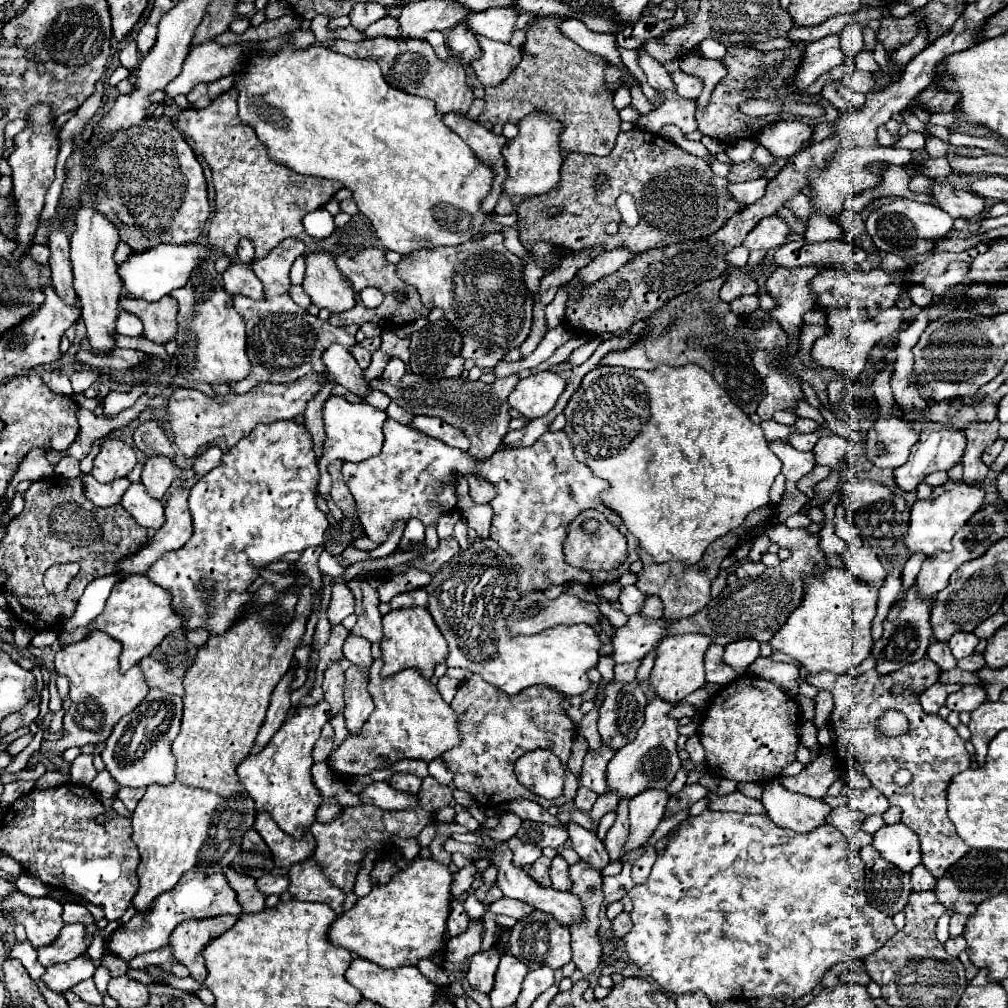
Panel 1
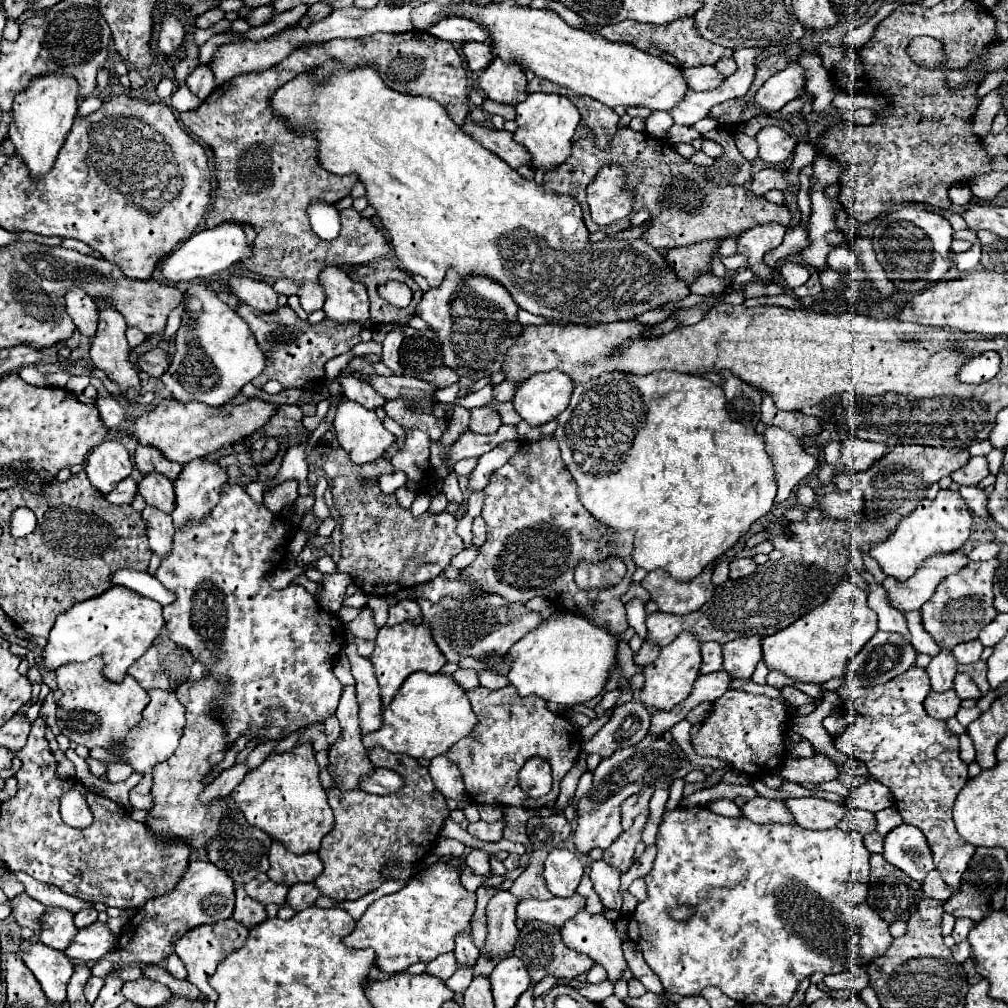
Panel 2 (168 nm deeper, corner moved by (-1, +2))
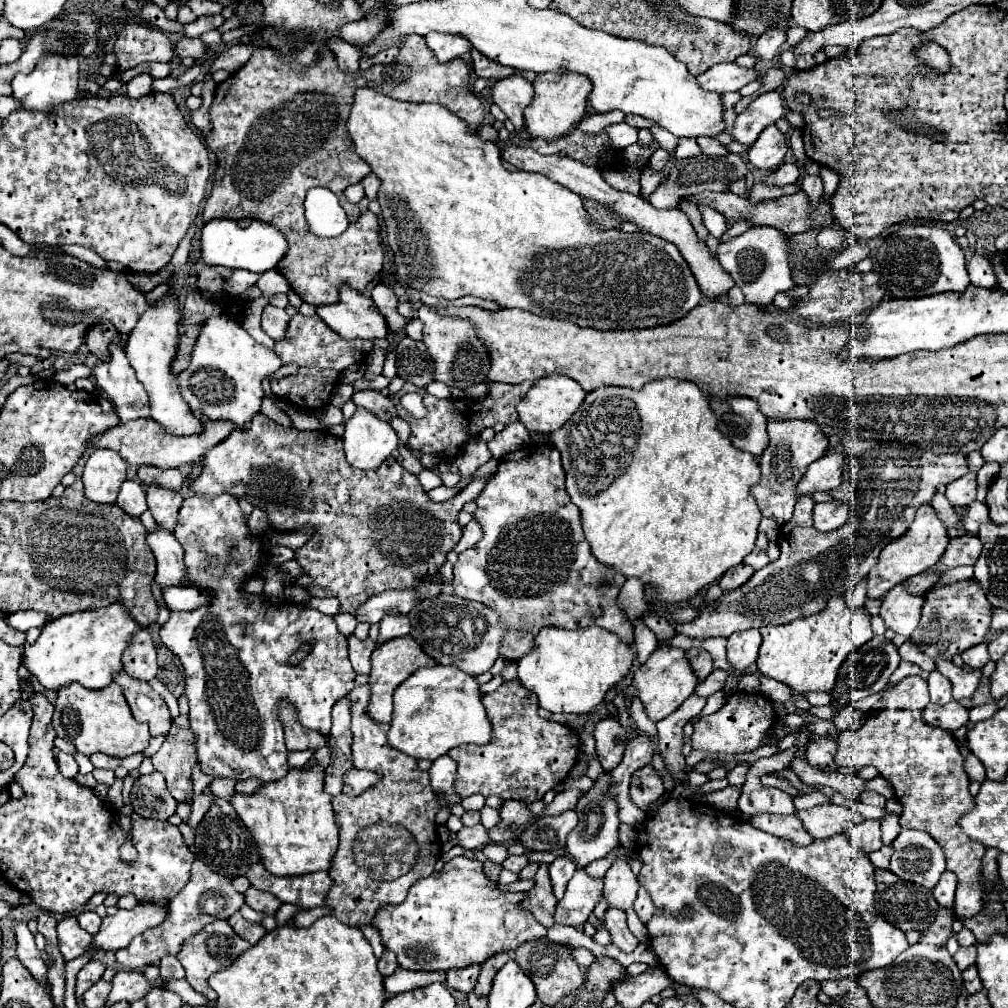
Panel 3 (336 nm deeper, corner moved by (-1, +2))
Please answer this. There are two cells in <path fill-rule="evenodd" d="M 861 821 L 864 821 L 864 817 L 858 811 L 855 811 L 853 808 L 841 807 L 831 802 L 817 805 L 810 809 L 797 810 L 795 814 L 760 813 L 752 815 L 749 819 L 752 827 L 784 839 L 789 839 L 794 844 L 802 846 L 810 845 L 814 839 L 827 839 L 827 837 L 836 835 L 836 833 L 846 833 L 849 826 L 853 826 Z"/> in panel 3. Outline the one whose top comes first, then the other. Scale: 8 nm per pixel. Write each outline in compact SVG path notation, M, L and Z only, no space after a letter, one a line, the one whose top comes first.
M831 802L797 810L794 815L800 819L805 831L814 839L827 839L836 833L846 833L849 826L864 821L864 817L853 808L848 809Z
M760 813L752 815L749 822L756 829L789 839L796 845L810 845L814 840L794 814Z

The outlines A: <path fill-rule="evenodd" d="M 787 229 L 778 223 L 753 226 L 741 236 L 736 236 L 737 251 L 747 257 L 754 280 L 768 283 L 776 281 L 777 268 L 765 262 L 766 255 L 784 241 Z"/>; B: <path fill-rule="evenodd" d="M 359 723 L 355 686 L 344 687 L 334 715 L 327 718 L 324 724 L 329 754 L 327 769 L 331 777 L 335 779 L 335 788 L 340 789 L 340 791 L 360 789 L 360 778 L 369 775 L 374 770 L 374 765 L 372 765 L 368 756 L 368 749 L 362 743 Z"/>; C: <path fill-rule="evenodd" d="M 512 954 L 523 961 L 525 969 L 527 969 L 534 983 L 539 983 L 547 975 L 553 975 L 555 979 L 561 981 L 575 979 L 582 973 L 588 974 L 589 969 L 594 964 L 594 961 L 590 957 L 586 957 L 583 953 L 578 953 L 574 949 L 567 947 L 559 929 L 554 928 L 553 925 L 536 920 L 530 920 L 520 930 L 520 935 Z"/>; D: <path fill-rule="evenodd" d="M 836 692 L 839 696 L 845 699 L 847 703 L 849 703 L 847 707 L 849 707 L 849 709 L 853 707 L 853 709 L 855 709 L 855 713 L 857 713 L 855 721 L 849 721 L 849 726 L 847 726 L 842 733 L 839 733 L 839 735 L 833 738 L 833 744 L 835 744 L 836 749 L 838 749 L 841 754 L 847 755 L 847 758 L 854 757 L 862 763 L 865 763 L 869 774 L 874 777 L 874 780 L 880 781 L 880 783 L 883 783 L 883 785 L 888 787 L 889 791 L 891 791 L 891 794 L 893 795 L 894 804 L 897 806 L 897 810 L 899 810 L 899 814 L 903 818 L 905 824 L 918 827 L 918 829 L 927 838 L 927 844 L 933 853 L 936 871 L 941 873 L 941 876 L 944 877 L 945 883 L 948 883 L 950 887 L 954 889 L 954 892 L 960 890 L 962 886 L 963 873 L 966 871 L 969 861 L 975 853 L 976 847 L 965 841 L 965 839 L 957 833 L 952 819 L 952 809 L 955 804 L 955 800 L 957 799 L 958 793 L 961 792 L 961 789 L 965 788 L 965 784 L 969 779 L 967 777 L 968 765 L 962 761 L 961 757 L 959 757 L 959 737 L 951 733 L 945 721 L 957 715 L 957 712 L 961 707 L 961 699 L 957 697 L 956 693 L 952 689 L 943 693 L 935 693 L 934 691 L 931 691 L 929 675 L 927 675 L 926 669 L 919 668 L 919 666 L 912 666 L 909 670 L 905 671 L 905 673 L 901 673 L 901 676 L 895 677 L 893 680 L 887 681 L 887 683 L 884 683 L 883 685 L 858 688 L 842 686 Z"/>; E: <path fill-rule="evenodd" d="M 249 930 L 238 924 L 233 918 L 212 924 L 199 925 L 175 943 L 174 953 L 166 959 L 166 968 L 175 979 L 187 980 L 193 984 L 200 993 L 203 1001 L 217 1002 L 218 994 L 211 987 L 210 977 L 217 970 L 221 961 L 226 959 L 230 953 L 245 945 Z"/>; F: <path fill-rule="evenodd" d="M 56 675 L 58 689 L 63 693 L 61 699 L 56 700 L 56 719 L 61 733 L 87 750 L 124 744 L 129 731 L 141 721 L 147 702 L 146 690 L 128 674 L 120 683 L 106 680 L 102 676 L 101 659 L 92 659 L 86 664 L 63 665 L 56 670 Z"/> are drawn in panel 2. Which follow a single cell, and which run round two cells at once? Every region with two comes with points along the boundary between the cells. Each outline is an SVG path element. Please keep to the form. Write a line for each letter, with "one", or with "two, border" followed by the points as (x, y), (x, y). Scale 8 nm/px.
A: one
B: two, border (334, 714), (339, 726), (339, 733), (335, 742), (328, 748)
C: one
D: two, border (931, 691), (924, 699), (923, 708), (930, 716), (944, 721)
E: two, border (174, 951), (184, 964), (187, 973), (186, 979)
F: one

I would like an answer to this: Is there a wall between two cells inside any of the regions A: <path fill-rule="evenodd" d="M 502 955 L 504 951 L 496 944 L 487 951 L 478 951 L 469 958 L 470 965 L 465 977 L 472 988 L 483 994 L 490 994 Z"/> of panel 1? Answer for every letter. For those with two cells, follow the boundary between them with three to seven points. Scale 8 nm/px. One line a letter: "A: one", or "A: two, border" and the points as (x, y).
A: one

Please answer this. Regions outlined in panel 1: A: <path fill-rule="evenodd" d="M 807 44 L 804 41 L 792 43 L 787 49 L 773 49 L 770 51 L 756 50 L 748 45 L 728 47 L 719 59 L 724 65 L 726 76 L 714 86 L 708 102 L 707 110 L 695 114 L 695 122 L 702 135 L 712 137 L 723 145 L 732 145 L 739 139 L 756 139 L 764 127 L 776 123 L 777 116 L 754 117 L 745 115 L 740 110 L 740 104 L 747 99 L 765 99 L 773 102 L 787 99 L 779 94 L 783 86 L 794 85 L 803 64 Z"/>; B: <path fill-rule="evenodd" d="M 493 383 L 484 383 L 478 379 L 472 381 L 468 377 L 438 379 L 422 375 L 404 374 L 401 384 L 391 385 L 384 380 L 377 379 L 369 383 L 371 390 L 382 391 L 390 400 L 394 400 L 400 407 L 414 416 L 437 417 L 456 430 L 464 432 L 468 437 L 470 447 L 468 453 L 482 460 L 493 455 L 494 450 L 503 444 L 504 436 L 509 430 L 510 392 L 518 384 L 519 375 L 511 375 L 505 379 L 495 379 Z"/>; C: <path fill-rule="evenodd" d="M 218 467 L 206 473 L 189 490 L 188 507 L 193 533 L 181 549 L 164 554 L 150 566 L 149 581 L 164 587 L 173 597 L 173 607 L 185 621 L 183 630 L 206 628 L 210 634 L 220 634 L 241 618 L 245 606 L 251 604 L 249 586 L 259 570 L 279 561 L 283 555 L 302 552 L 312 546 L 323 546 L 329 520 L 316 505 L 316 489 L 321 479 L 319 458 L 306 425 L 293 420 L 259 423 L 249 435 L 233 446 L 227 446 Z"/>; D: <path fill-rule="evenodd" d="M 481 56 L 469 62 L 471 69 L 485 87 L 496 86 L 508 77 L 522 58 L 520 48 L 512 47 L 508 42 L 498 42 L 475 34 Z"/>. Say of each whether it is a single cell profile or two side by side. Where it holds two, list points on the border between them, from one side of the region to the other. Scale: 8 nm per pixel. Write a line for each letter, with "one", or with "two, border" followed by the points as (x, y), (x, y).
A: one
B: one
C: one
D: one

